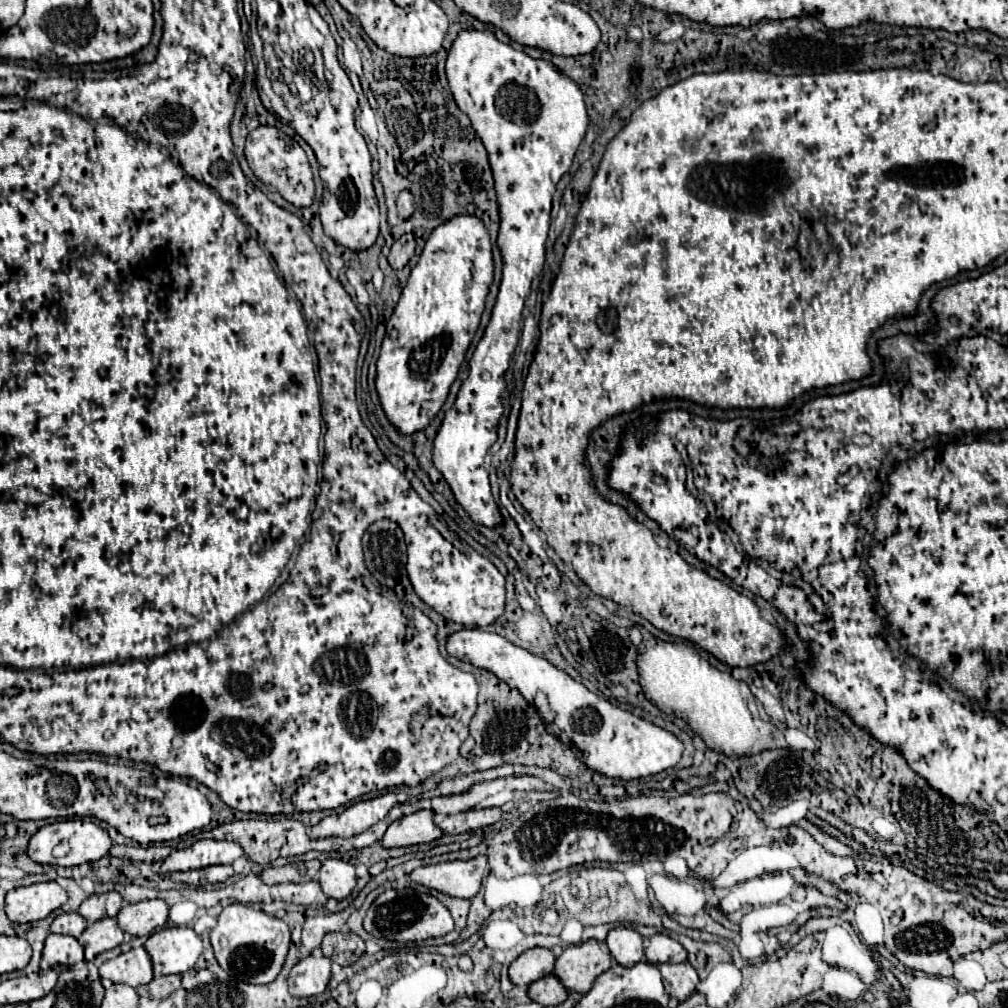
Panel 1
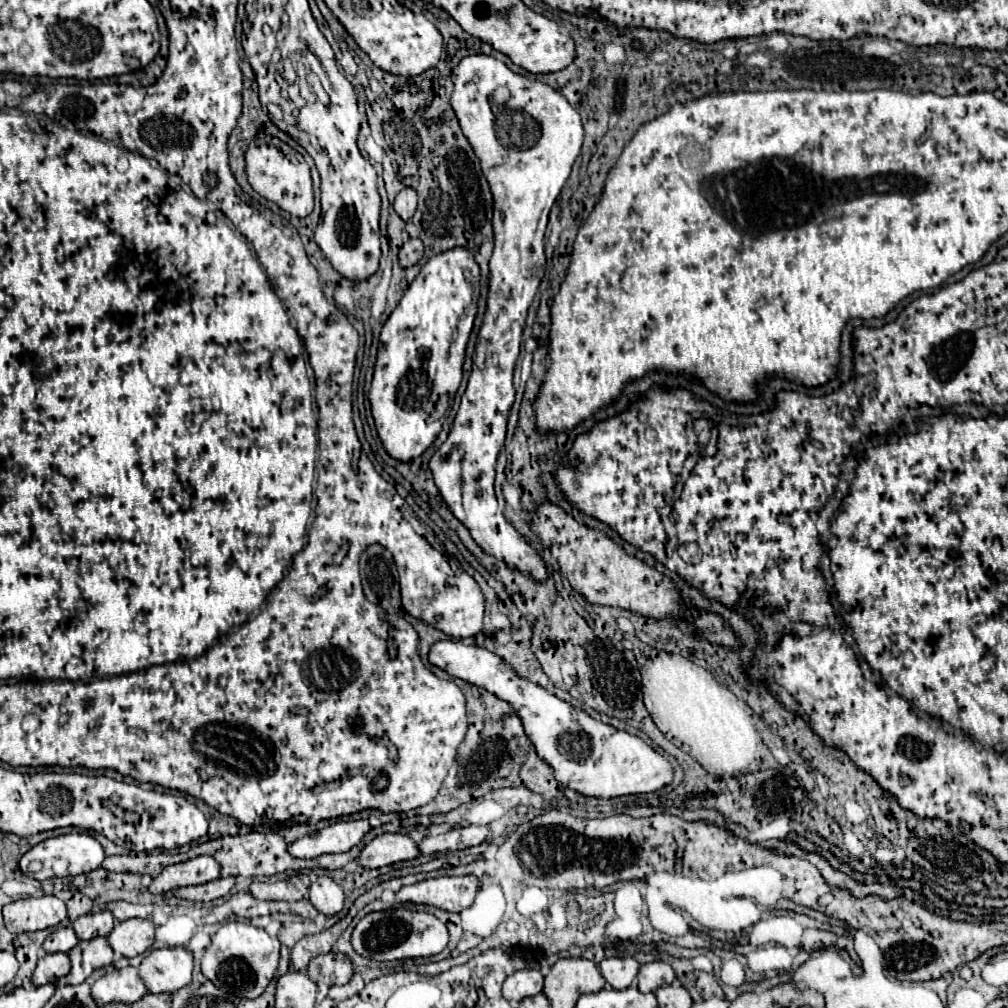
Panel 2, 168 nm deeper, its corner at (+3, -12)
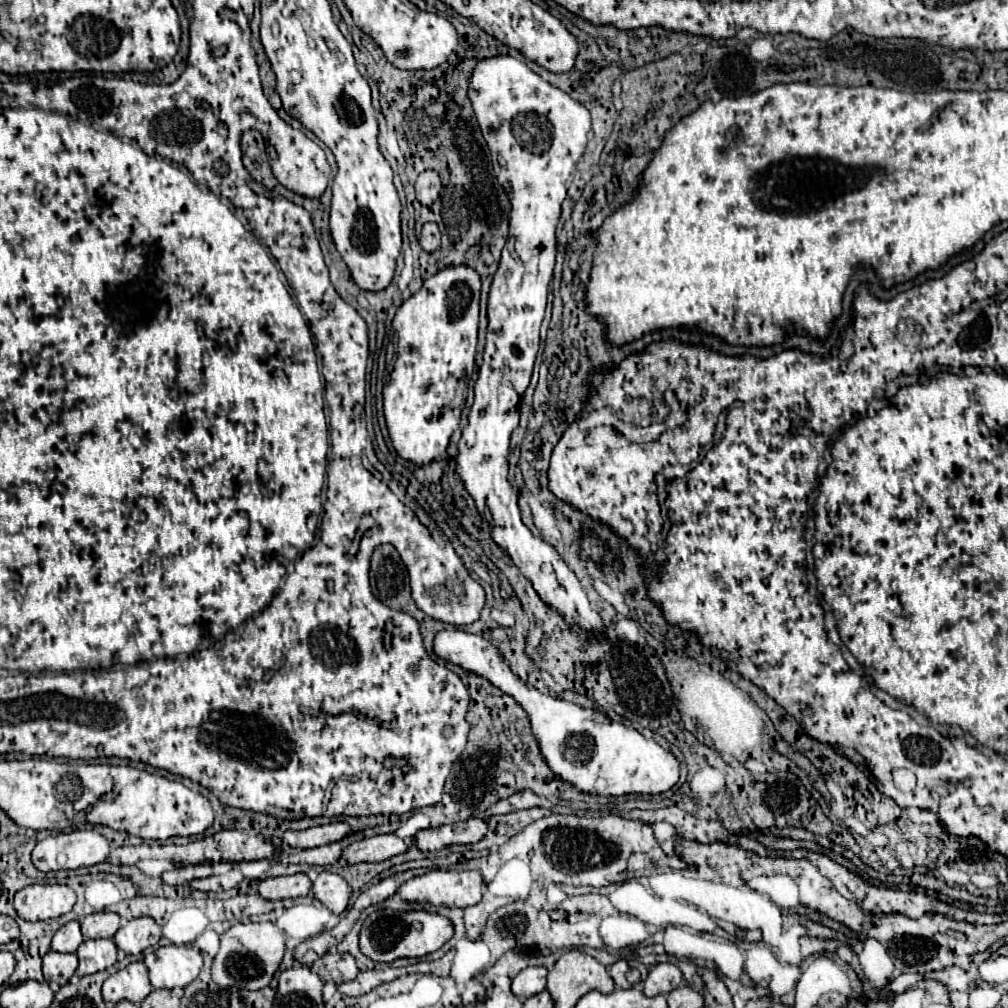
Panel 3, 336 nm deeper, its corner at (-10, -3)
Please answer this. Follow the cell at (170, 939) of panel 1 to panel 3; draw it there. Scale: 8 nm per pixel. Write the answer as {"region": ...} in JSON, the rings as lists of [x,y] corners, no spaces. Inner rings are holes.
{"region":[[[171,944],[147,952],[143,962],[155,988],[185,988],[197,978],[203,966],[203,956],[193,946]]]}

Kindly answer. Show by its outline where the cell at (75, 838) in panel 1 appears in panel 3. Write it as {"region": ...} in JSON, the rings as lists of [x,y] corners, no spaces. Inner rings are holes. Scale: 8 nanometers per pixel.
{"region":[[[95,830],[51,834],[33,848],[33,864],[41,872],[71,870],[105,862],[109,842]]]}

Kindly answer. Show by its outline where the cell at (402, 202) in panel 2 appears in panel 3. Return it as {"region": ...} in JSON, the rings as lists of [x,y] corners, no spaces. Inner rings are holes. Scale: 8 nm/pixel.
{"region":[[[425,170],[419,174],[417,182],[415,182],[415,194],[417,194],[417,202],[421,204],[433,204],[439,198],[441,192],[441,182],[439,176],[433,170]]]}

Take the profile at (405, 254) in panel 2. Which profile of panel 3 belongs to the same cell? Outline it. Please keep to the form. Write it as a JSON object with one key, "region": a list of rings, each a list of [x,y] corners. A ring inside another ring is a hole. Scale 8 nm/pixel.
{"region":[[[427,222],[423,224],[423,230],[421,230],[421,238],[419,238],[419,244],[425,252],[435,252],[441,244],[441,232],[437,228],[437,224],[433,222]]]}

